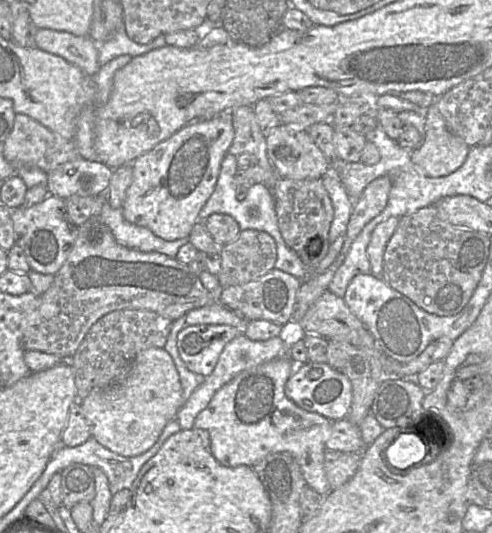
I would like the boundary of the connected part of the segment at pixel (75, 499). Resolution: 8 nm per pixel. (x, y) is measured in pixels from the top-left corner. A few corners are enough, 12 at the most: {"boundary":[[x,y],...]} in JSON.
{"boundary":[[91,466],[61,472],[62,504],[71,509],[95,497]]}

